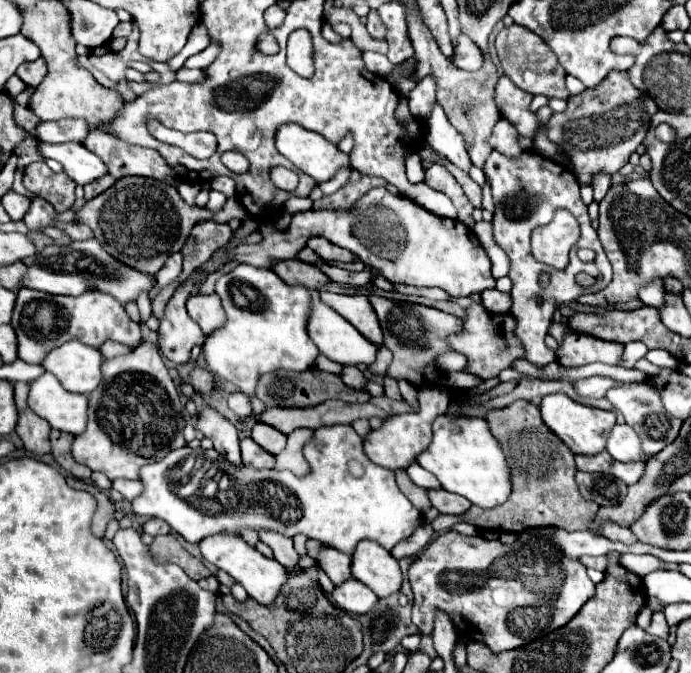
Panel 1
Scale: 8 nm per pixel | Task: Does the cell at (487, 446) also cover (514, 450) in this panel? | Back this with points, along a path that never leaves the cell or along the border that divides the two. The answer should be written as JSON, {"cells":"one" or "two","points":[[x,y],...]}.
{"cells":"two","points":[[512,490],[510,469],[506,462],[505,454],[502,452],[497,438],[493,437],[493,434],[490,432],[489,424],[485,419]]}

